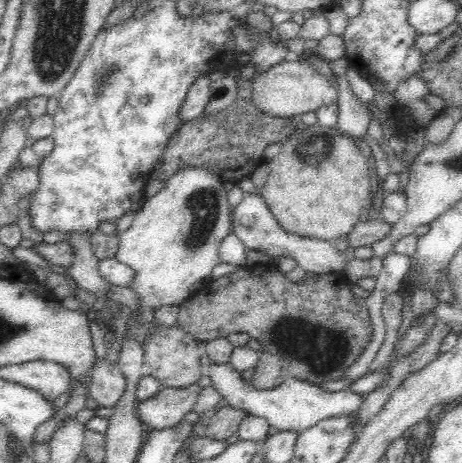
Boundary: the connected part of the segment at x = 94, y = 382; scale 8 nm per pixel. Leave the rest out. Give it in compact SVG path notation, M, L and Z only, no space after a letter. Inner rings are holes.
M97 358L90 370L89 399L94 406L113 407L126 384L124 375L117 363L105 358Z

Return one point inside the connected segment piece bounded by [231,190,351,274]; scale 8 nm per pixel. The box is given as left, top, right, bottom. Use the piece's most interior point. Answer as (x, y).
(253, 224)

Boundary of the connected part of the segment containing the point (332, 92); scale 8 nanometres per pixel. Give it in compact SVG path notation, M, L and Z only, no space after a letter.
M289 57L254 76L251 97L258 109L270 116L298 118L305 112L337 102L338 95L335 82L320 74L311 60Z

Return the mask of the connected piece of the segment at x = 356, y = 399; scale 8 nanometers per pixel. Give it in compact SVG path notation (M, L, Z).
M229 362L226 364L212 363L209 367L213 387L221 396L226 397L227 405L266 419L272 430L296 431L300 434L303 430L317 425L321 420L342 415L356 415L363 403L363 395L348 391L348 389L330 392L322 390L320 385L294 378L287 378L276 388L257 389L254 388L251 381L244 381L240 375L241 372L232 368Z

